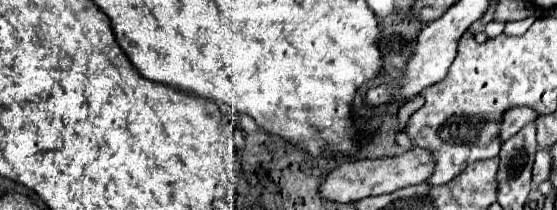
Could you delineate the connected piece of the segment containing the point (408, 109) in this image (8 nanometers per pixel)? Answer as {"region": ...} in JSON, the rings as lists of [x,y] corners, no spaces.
{"region":[[[418,95],[414,100],[406,102],[403,106],[399,109],[398,118],[399,118],[399,130],[404,132],[406,124],[410,118],[410,116],[420,109],[424,104],[424,99],[421,95]]]}

